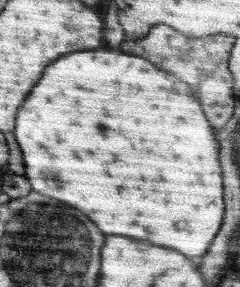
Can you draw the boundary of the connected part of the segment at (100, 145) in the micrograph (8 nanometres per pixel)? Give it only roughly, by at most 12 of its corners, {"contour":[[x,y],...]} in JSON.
{"contour":[[116,49],[20,109],[34,191],[204,255],[218,141],[190,87]]}

